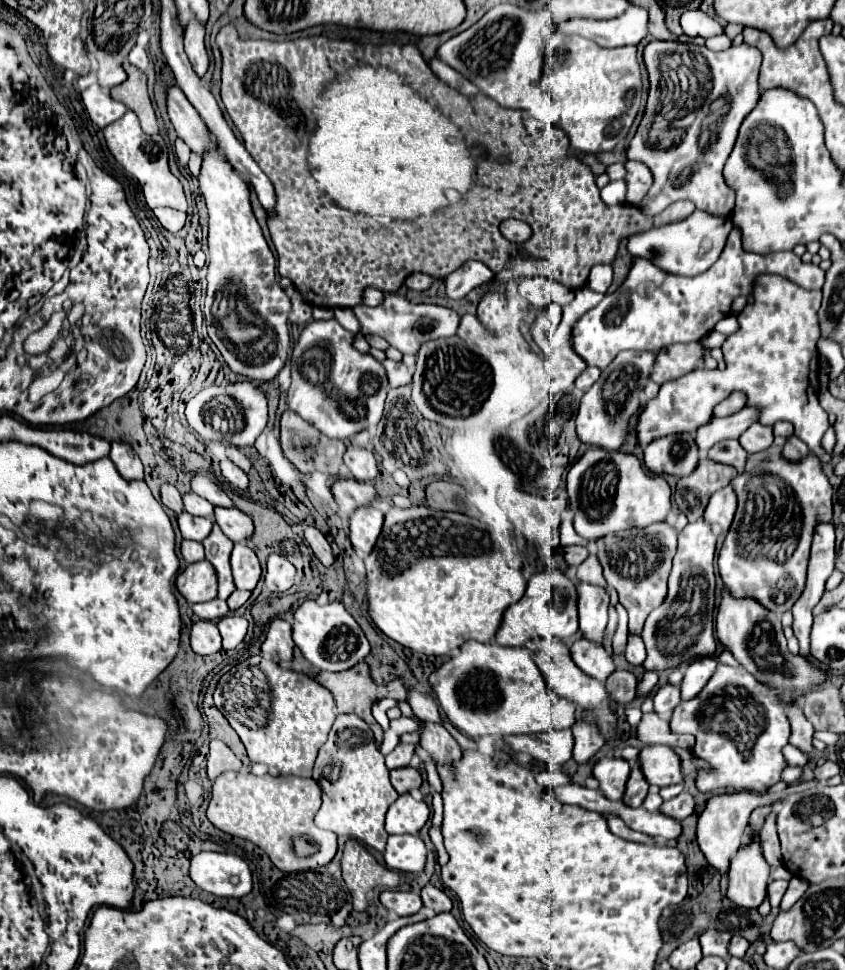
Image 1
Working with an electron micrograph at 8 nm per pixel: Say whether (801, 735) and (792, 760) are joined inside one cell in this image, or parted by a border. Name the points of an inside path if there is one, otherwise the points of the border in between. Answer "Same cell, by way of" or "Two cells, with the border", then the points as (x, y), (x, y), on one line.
Two cells, with the border (789, 743), (796, 746), (798, 749), (802, 750), (806, 754), (808, 754), (812, 760)

